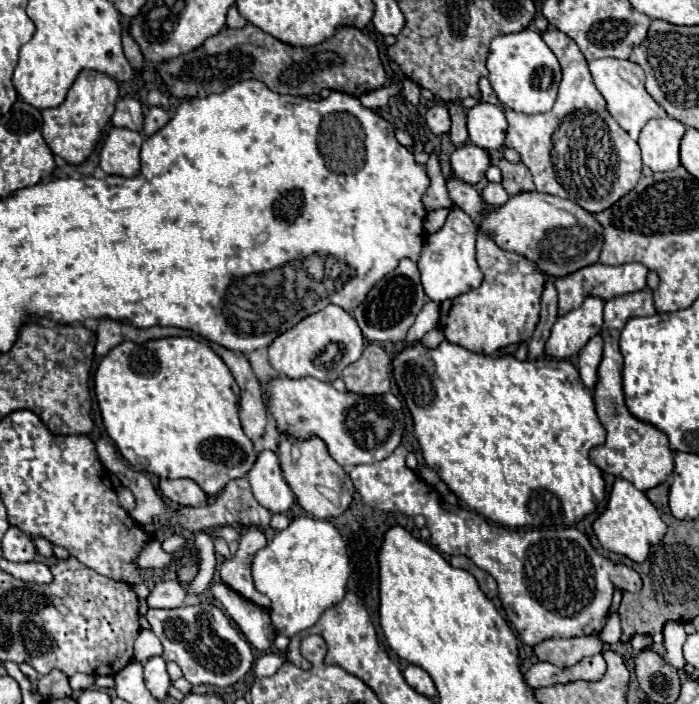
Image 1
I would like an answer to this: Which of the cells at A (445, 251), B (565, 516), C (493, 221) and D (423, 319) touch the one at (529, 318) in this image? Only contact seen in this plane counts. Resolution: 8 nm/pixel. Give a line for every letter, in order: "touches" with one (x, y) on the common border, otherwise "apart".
A: touches (477, 265)
B: touches (469, 349)
C: touches (511, 250)
D: touches (440, 318)

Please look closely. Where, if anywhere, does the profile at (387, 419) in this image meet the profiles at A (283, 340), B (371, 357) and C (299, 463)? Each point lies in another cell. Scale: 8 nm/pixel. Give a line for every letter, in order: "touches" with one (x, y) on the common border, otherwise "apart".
A: touches (304, 377)
B: touches (367, 395)
C: touches (323, 441)

